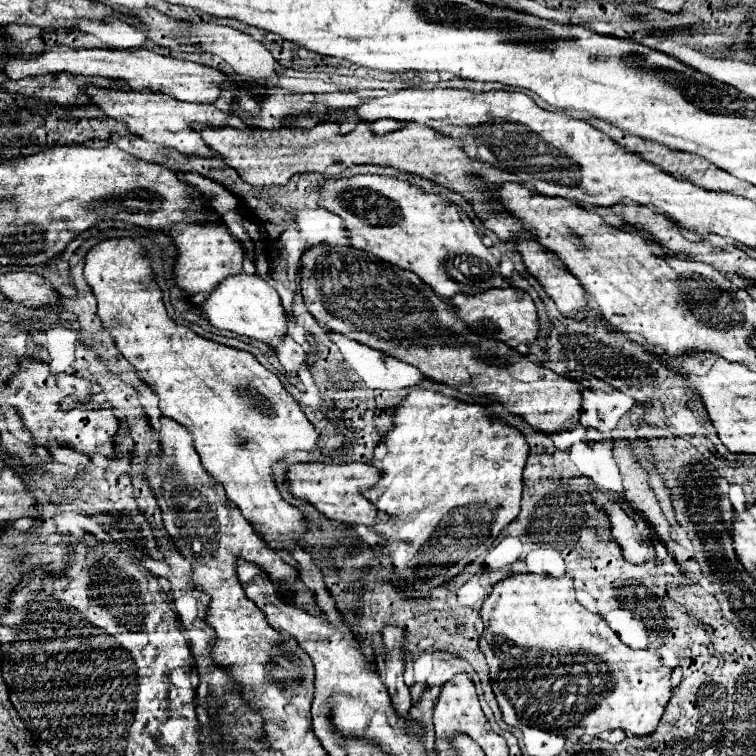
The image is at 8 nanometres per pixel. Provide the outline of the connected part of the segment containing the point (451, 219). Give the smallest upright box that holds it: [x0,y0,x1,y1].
[316,175,506,299]

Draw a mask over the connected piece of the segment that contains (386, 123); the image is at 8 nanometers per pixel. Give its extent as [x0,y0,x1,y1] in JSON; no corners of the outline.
[370,119,402,133]

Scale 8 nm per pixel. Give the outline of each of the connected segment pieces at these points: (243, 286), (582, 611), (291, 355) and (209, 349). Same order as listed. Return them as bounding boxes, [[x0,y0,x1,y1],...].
[[204,273,288,347],[478,573,672,737],[276,335,308,375],[84,239,320,545]]

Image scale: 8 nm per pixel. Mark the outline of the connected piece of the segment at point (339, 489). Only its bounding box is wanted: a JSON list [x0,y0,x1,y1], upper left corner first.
[284,463,388,525]

